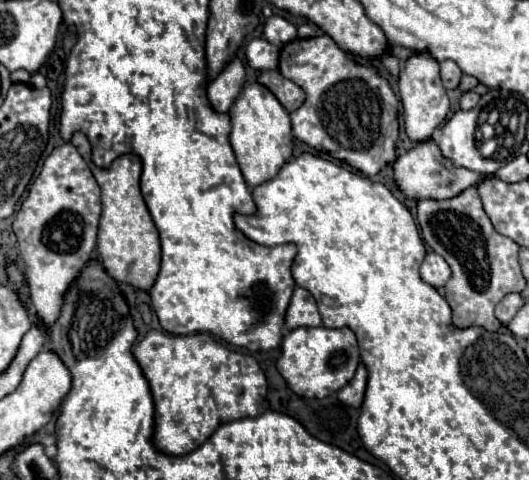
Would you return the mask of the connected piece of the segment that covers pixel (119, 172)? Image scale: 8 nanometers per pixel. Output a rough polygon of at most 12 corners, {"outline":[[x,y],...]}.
{"outline":[[134,153],[108,171],[98,257],[120,283],[150,291],[160,239]]}

